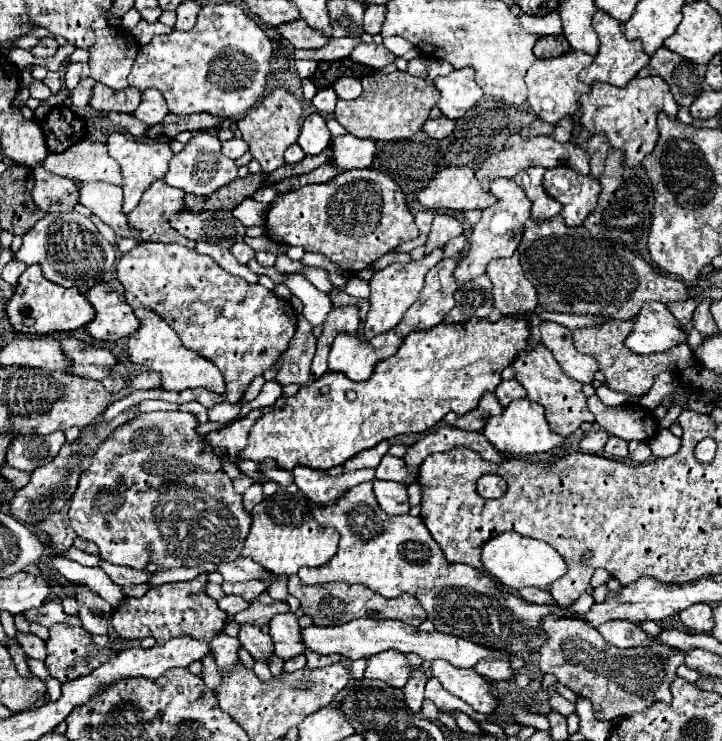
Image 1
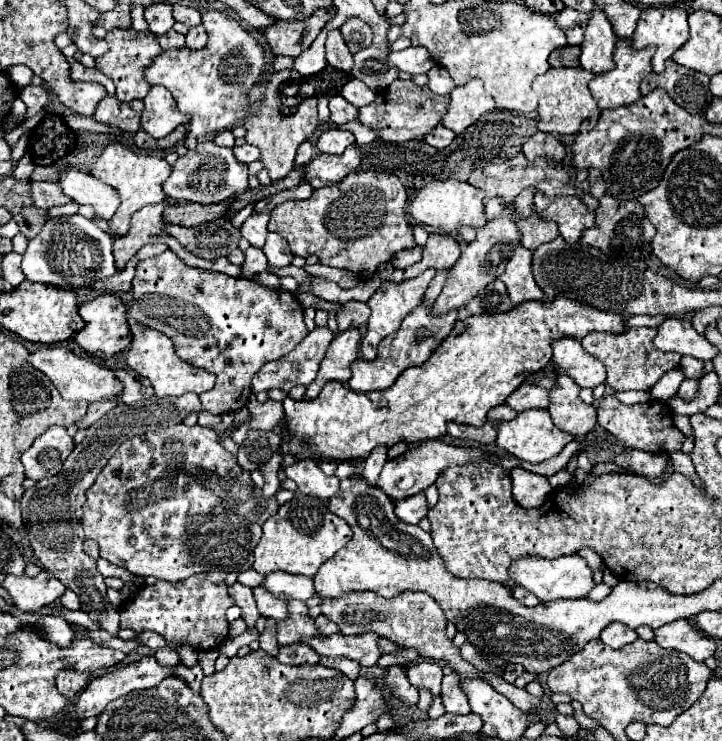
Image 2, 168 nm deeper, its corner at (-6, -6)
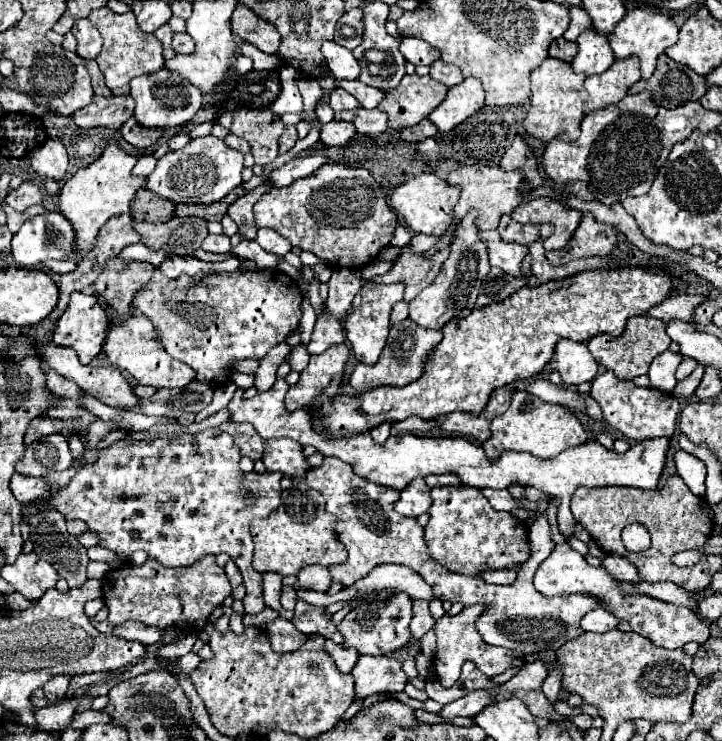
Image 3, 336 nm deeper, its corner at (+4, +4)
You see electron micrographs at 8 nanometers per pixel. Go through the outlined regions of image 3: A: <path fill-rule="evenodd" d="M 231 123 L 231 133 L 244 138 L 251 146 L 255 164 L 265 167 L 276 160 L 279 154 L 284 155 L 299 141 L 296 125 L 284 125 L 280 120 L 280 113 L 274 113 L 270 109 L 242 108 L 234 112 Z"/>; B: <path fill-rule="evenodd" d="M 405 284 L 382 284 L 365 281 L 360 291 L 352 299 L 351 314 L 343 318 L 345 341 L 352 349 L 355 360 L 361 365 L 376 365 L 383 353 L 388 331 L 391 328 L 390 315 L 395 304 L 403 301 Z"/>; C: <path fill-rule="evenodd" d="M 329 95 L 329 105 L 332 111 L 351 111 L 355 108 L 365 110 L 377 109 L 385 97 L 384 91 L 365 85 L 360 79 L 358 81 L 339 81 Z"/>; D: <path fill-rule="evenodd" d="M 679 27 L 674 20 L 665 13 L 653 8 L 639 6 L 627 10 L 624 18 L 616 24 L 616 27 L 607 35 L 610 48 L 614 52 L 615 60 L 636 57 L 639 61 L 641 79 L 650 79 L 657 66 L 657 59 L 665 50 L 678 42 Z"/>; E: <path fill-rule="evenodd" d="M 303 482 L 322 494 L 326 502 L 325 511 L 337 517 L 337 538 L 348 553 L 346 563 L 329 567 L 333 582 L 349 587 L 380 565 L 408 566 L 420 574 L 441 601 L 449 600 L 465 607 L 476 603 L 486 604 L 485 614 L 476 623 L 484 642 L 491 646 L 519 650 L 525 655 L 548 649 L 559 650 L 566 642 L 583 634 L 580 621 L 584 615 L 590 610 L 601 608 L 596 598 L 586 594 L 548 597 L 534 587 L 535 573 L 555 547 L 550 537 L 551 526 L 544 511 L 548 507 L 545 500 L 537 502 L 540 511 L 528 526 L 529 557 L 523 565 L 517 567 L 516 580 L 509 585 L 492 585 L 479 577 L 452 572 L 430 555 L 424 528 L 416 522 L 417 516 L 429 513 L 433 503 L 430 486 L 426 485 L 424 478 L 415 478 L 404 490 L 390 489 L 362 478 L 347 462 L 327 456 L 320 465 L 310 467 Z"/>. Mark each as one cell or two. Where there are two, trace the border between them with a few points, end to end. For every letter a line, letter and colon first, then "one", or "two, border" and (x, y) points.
A: two, border (287, 125), (278, 138), (279, 153)
B: one
C: two, border (338, 87), (345, 89), (360, 106)
D: one
E: two, border (401, 490), (400, 496), (393, 506), (400, 513), (415, 518)

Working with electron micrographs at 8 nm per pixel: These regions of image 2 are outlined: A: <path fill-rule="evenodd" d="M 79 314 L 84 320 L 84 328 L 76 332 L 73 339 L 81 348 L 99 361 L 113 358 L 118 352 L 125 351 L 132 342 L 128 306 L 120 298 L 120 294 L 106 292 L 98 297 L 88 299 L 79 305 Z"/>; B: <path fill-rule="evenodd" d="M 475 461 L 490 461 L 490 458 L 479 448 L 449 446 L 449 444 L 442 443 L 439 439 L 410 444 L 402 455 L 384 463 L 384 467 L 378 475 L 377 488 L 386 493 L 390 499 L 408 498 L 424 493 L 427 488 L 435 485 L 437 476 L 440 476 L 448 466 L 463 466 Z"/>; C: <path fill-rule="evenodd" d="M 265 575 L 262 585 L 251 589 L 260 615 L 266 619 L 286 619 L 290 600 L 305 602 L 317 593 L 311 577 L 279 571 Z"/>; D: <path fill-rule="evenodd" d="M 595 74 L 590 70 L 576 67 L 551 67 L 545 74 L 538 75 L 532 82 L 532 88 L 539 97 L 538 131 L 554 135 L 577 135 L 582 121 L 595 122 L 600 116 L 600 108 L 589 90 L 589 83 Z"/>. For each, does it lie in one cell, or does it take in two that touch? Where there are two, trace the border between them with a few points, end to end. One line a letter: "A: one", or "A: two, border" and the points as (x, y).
A: one
B: one
C: two, border (260, 587), (274, 595), (287, 602)
D: one

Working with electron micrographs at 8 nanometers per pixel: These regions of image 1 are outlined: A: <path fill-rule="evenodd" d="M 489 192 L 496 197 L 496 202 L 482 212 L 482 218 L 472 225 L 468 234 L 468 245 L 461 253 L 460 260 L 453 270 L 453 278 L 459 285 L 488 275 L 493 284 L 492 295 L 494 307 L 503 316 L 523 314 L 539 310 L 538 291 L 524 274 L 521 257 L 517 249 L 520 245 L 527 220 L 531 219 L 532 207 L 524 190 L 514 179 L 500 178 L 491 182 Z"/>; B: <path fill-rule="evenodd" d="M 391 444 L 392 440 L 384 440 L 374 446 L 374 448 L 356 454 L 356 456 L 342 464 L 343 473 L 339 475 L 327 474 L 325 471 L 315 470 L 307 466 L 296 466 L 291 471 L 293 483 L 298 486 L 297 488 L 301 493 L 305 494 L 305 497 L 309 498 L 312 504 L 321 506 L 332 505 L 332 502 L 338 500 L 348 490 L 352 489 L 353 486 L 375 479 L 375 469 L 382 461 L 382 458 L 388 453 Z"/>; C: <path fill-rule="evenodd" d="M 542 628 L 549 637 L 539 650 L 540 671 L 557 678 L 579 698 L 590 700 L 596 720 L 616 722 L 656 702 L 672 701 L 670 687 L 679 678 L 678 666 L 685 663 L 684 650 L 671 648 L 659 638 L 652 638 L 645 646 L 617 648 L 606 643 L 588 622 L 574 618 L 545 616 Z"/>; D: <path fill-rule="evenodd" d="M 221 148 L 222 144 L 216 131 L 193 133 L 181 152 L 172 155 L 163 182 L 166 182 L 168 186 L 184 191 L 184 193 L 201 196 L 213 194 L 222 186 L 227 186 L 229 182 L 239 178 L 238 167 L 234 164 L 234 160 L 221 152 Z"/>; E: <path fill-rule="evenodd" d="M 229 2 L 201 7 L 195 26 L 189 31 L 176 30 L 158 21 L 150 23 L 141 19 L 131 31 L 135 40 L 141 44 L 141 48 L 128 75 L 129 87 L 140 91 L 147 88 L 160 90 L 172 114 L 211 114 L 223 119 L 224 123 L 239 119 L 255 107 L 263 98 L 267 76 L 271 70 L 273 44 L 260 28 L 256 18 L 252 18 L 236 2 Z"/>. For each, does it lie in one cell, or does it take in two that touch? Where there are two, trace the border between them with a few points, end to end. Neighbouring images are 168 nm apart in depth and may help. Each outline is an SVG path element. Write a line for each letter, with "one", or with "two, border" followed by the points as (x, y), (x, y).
A: two, border (516, 250), (511, 256), (492, 259), (487, 264), (485, 273)
B: two, border (374, 469), (362, 467), (343, 471)
C: one
D: one
E: two, border (174, 28), (169, 33), (156, 35), (148, 43), (141, 46)

